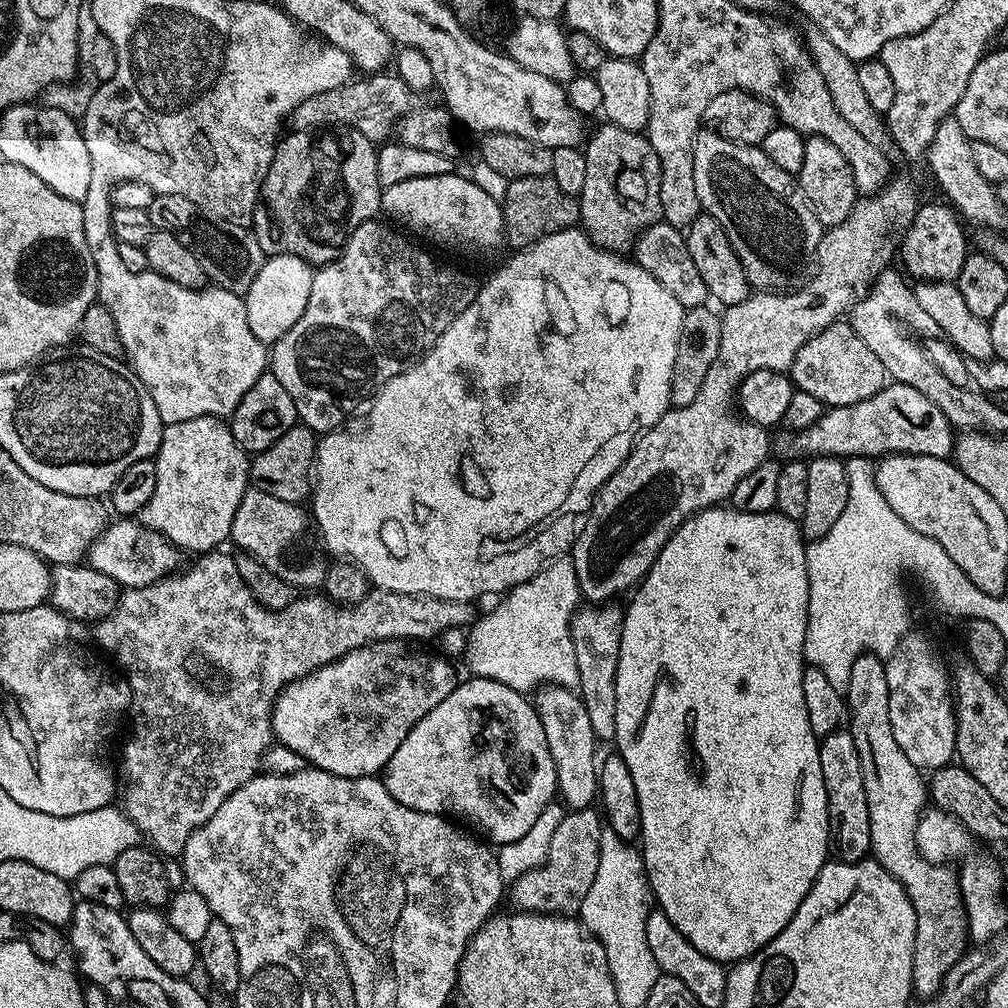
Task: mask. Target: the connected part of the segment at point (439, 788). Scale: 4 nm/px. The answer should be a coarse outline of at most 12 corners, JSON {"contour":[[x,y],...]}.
{"contour":[[479,678],[408,731],[382,779],[496,846],[558,792],[533,701]]}

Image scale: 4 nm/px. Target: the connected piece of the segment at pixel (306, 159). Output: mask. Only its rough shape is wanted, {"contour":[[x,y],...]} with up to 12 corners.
{"contour":[[357,128],[292,132],[256,205],[266,254],[323,266],[382,208]]}

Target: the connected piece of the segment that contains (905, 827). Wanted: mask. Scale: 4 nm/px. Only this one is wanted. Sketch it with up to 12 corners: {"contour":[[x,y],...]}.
{"contour":[[887,663],[846,689],[871,855],[916,911],[912,987],[939,992],[970,940],[957,873],[916,845],[930,792],[890,726]]}

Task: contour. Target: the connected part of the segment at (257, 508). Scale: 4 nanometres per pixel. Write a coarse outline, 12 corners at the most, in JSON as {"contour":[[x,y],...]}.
{"contour":[[249,487],[231,543],[300,590],[323,585],[325,565],[284,561],[310,528],[300,504]]}

